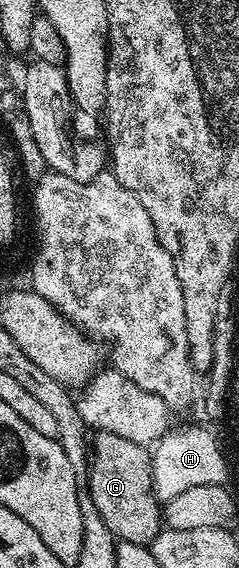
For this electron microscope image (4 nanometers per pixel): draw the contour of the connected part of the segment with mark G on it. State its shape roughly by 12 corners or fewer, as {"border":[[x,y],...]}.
{"border":[[98,431],[87,494],[117,540],[163,529],[146,445]]}

